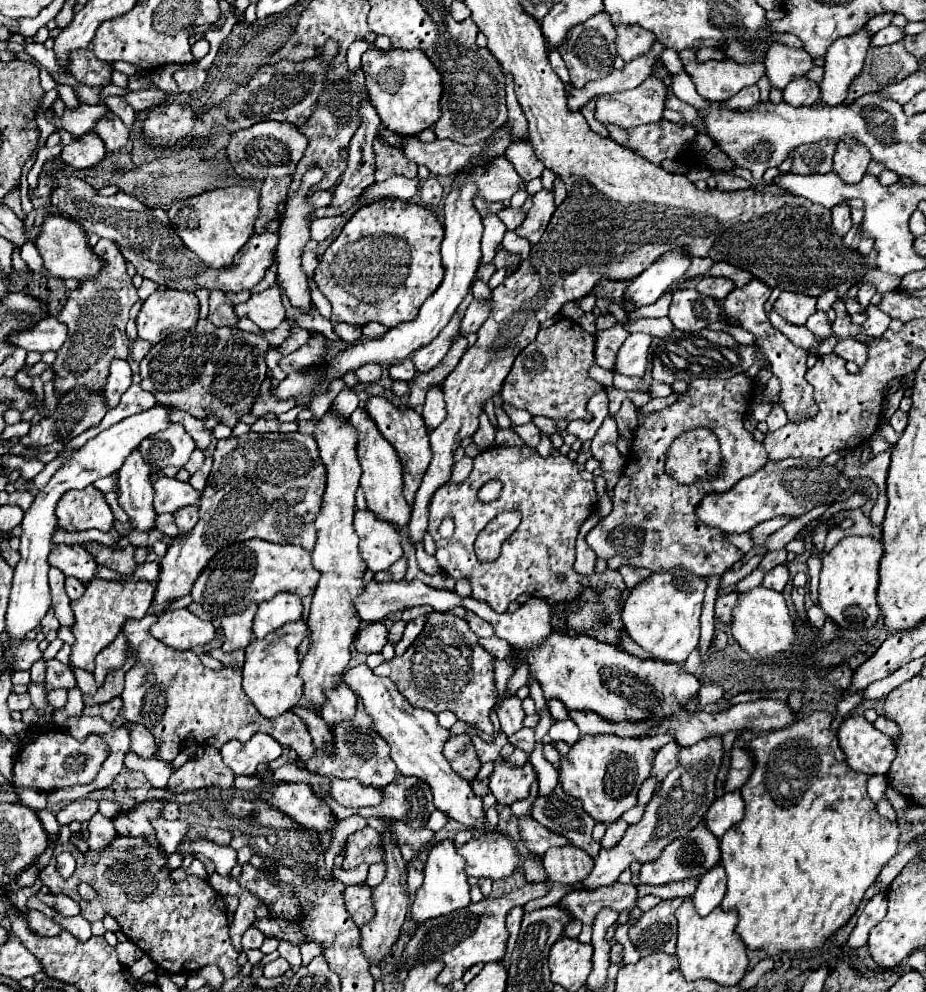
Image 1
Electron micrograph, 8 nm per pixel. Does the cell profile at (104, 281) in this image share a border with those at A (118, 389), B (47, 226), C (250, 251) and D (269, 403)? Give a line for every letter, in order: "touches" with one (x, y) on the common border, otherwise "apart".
A: touches (109, 368)
B: touches (101, 270)
C: touches (117, 245)
D: apart

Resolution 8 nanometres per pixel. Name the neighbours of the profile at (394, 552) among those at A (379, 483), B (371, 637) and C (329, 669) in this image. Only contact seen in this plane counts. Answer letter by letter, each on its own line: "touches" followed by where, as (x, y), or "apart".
A: touches (381, 518)
B: apart
C: touches (358, 541)

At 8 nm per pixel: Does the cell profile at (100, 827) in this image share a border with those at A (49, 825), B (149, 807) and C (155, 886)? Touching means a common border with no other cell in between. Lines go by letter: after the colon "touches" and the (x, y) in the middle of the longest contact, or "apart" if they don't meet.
A: apart
B: touches (114, 827)
C: touches (105, 847)

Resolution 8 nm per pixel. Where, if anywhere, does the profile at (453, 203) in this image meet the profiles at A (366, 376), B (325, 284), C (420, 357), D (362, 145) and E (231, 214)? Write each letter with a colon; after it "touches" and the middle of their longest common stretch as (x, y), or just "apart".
A: touches (367, 364)
B: touches (436, 287)
C: touches (435, 336)
D: apart
E: apart

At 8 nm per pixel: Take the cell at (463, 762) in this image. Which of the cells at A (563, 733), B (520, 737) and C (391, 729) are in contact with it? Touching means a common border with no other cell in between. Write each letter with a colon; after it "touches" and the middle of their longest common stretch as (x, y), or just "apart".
A: apart
B: apart
C: touches (450, 763)

